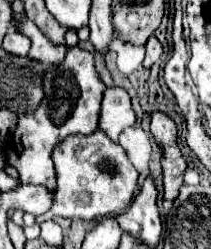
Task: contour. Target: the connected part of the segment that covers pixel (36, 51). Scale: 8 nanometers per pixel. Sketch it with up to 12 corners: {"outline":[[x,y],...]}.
{"outline":[[25,17],[21,33],[31,39],[31,59],[61,63],[65,47],[55,47]]}

